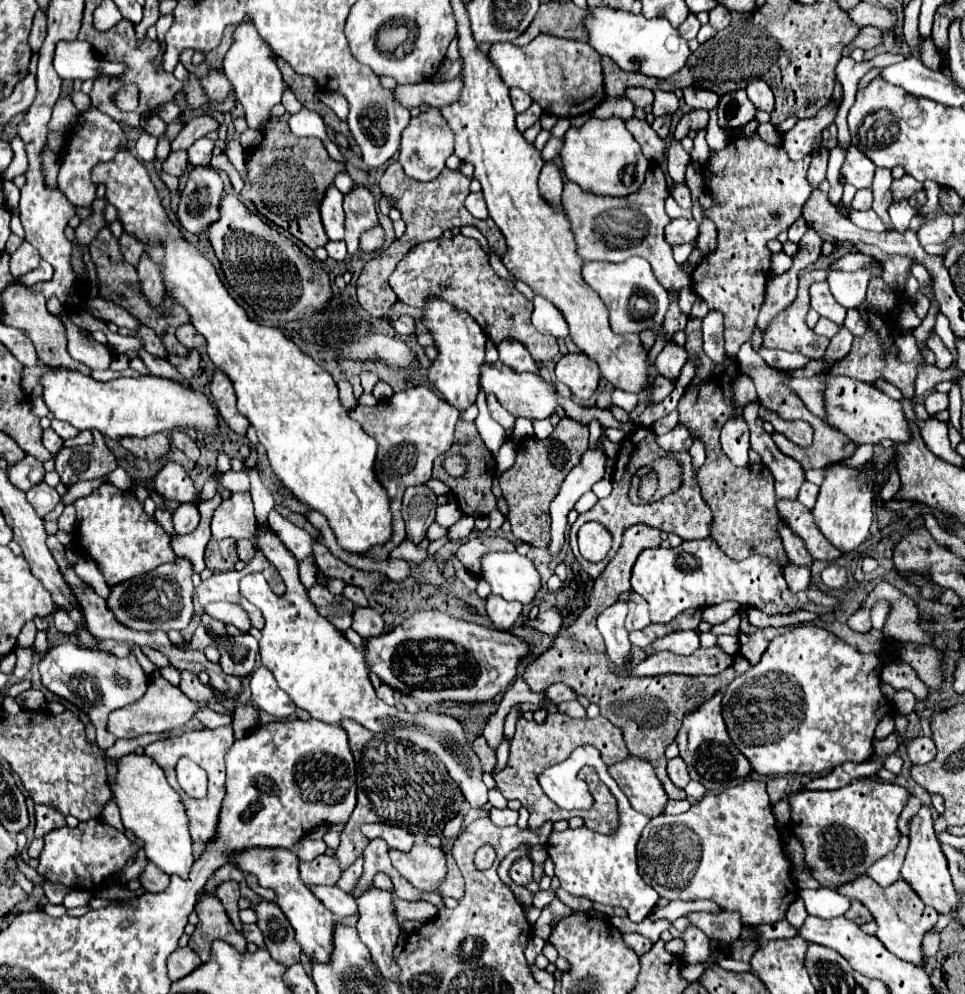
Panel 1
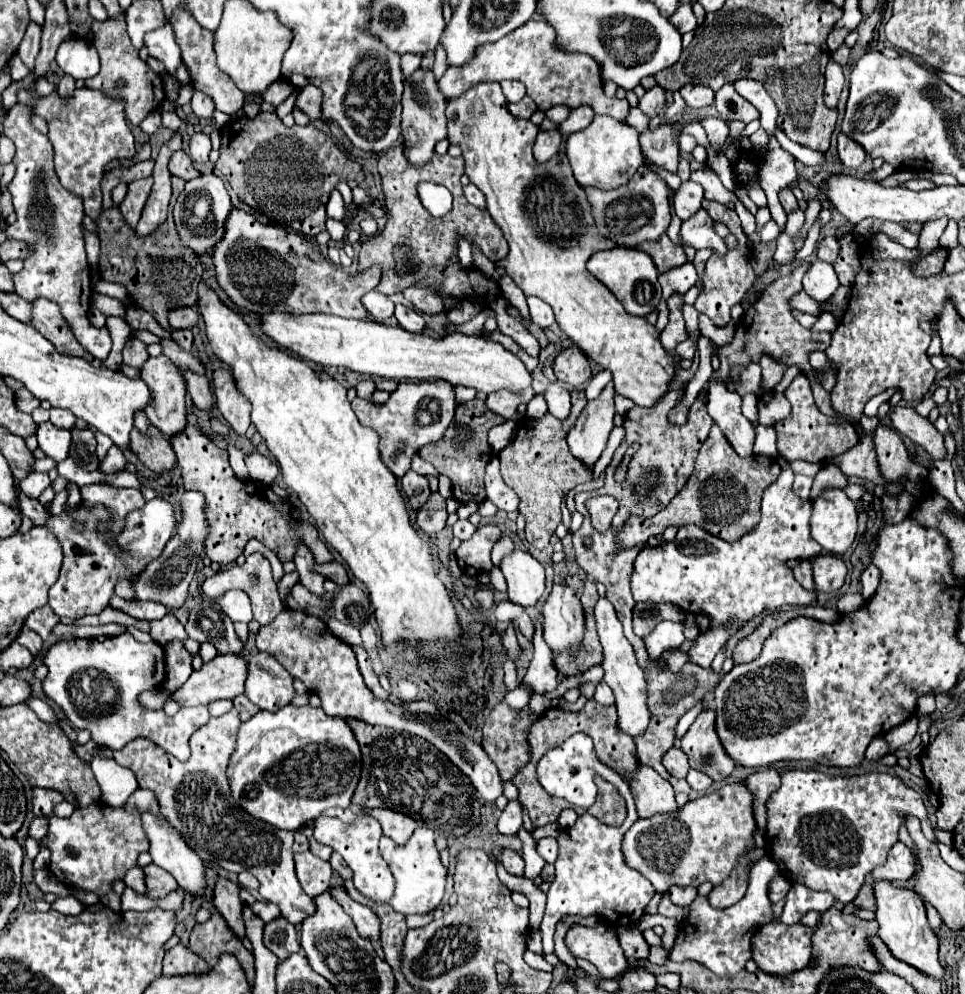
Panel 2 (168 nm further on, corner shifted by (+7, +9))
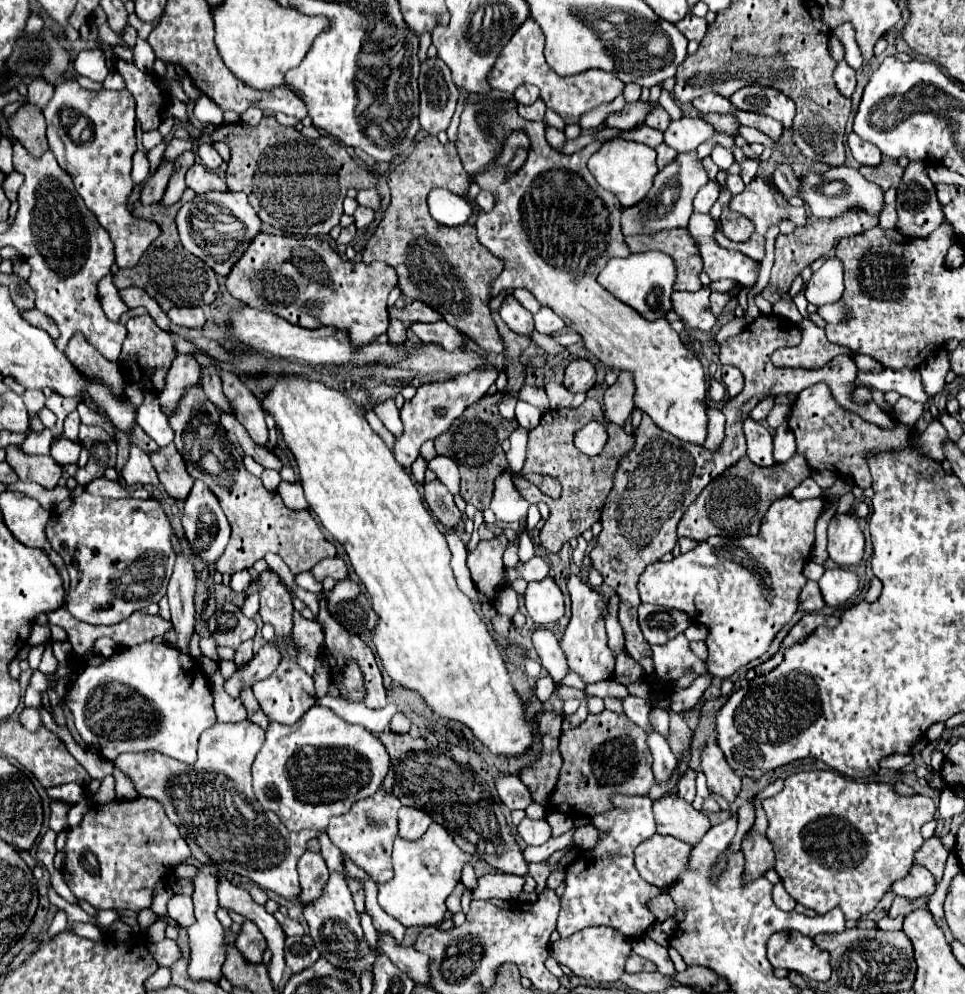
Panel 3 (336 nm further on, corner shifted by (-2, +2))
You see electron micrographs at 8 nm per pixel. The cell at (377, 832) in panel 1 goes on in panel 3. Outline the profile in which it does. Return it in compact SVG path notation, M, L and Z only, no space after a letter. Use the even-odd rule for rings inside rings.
M401 806L399 810L399 836L405 840L417 840L431 824L431 816L419 808Z

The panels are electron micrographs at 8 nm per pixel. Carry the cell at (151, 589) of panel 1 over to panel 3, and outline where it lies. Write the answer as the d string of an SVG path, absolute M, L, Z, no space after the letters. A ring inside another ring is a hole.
M197 480L191 488L191 494L185 502L185 514L183 514L183 528L185 528L185 534L187 534L187 540L189 540L189 546L193 548L193 552L203 558L205 562L215 562L227 542L229 542L229 534L231 534L231 528L229 528L229 522L219 506L219 500L215 498L215 494L201 482Z

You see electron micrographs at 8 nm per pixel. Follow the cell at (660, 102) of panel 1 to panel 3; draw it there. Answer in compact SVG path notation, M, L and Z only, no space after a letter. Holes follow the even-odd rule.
M657 106L657 108L647 116L647 120L645 120L647 126L651 126L651 128L655 128L655 130L661 130L661 132L667 130L669 122L671 122L671 118L669 118L669 114L665 112L665 108L661 108L661 106Z

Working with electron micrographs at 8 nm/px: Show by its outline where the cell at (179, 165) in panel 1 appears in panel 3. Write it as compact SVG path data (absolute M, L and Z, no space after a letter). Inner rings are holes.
M195 164L195 166L189 168L189 172L187 172L187 186L193 188L197 194L211 192L211 190L227 192L225 180L219 178L215 172L209 172L207 168L203 168L203 164Z

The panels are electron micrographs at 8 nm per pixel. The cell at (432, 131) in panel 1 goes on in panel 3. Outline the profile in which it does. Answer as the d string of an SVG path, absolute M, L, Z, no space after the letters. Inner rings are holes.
M439 56L427 58L421 64L419 92L421 92L421 114L419 114L421 128L429 134L447 130L457 106L459 90L451 80L451 70Z

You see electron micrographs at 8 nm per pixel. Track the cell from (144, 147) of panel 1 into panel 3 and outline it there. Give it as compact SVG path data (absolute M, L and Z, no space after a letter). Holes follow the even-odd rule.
M135 152L133 154L133 182L141 184L149 174L149 160L145 152Z

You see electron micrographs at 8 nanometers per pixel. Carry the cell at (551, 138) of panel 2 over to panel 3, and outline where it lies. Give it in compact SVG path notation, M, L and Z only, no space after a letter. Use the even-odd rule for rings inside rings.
M547 126L545 138L547 138L547 142L549 142L555 150L559 150L559 148L565 144L565 134L563 134L561 130L557 130L557 128L551 128L551 126Z

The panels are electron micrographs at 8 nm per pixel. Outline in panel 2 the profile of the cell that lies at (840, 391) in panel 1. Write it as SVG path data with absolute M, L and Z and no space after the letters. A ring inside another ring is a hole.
M890 405L890 411L888 411L888 417L890 417L890 427L900 433L902 437L908 437L910 441L914 441L916 445L924 447L932 459L942 459L946 449L944 449L944 437L936 431L936 427L920 417L914 409L910 407L892 407Z

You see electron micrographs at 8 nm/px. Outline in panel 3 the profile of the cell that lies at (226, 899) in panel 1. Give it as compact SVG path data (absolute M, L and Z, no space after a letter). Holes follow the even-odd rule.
M247 920L247 922L243 924L241 934L237 936L235 946L237 946L237 950L241 952L241 956L243 956L249 964L261 964L263 952L267 950L267 940L265 940L265 936L259 932L259 928Z

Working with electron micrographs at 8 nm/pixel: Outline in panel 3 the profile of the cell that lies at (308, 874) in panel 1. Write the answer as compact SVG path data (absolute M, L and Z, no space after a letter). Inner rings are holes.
M305 852L299 858L297 870L299 870L299 884L301 884L299 900L303 900L305 904L317 900L323 894L323 886L329 876L323 856L315 852Z

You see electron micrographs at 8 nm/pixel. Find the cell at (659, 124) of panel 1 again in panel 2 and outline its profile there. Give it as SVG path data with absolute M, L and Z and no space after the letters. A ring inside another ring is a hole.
M638 107L630 109L630 115L626 117L626 123L632 125L638 133L644 133L648 129L648 123L650 123L650 117L646 117Z

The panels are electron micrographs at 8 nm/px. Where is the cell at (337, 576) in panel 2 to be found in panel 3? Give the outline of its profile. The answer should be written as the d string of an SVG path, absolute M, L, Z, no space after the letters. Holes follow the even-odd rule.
M333 556L333 558L321 560L311 572L315 574L315 578L319 582L323 582L323 578L327 578L327 576L331 576L333 580L347 578L347 566L345 566L345 562L343 562L341 556Z

